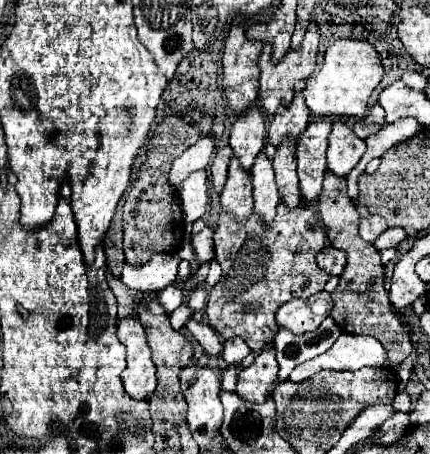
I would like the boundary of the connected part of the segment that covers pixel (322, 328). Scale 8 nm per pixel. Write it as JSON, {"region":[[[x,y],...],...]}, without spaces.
{"region":[[[330,316],[318,326],[316,332],[306,332],[306,334],[302,334],[302,336],[294,336],[290,330],[280,328],[278,334],[276,334],[276,340],[274,340],[276,358],[278,358],[278,364],[280,364],[280,370],[278,370],[278,382],[274,382],[274,386],[280,384],[280,382],[286,382],[288,376],[290,376],[290,372],[292,372],[298,364],[302,364],[302,362],[306,362],[306,360],[312,360],[314,356],[326,352],[326,350],[338,340],[340,334],[342,334],[340,328],[336,326],[336,322],[334,322]]]}

